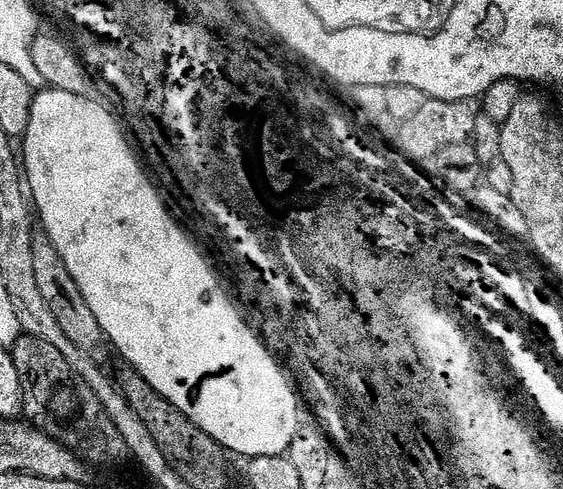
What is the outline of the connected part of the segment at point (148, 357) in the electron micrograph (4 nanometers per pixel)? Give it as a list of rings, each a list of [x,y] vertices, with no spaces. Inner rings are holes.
[[[41,89],[35,92],[29,127],[22,136],[22,143],[24,143],[22,171],[26,176],[26,187],[30,192],[30,199],[34,204],[39,226],[40,223],[44,226],[41,227],[43,234],[48,235],[54,249],[58,251],[62,261],[65,262],[66,269],[77,283],[82,297],[93,310],[94,317],[98,319],[98,325],[103,331],[103,338],[108,343],[112,342],[120,350],[121,357],[128,362],[127,366],[139,373],[151,390],[157,391],[163,399],[170,401],[170,405],[177,407],[195,427],[202,429],[227,452],[234,451],[238,455],[248,456],[248,459],[283,456],[286,451],[284,431],[293,433],[307,426],[317,426],[317,416],[315,414],[313,414],[314,416],[303,415],[300,412],[300,399],[296,396],[296,391],[292,388],[287,373],[276,364],[275,357],[264,348],[263,341],[248,328],[247,321],[240,316],[239,309],[241,308],[234,302],[230,291],[216,286],[214,269],[209,256],[205,252],[203,255],[192,244],[191,237],[176,224],[176,219],[168,212],[163,197],[156,192],[155,185],[148,180],[147,173],[140,168],[141,160],[133,151],[133,144],[122,123],[121,127],[119,121],[112,116],[111,109],[106,104],[99,103],[92,95],[79,95],[55,89]]]

